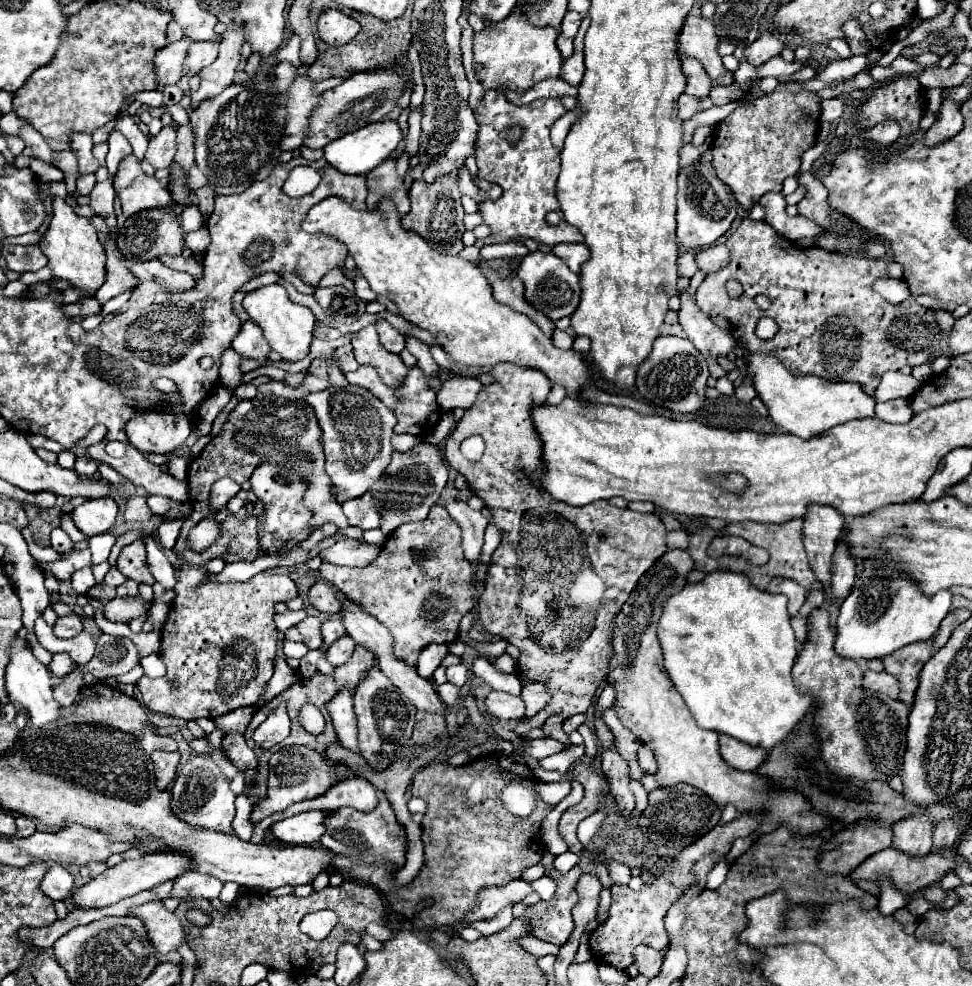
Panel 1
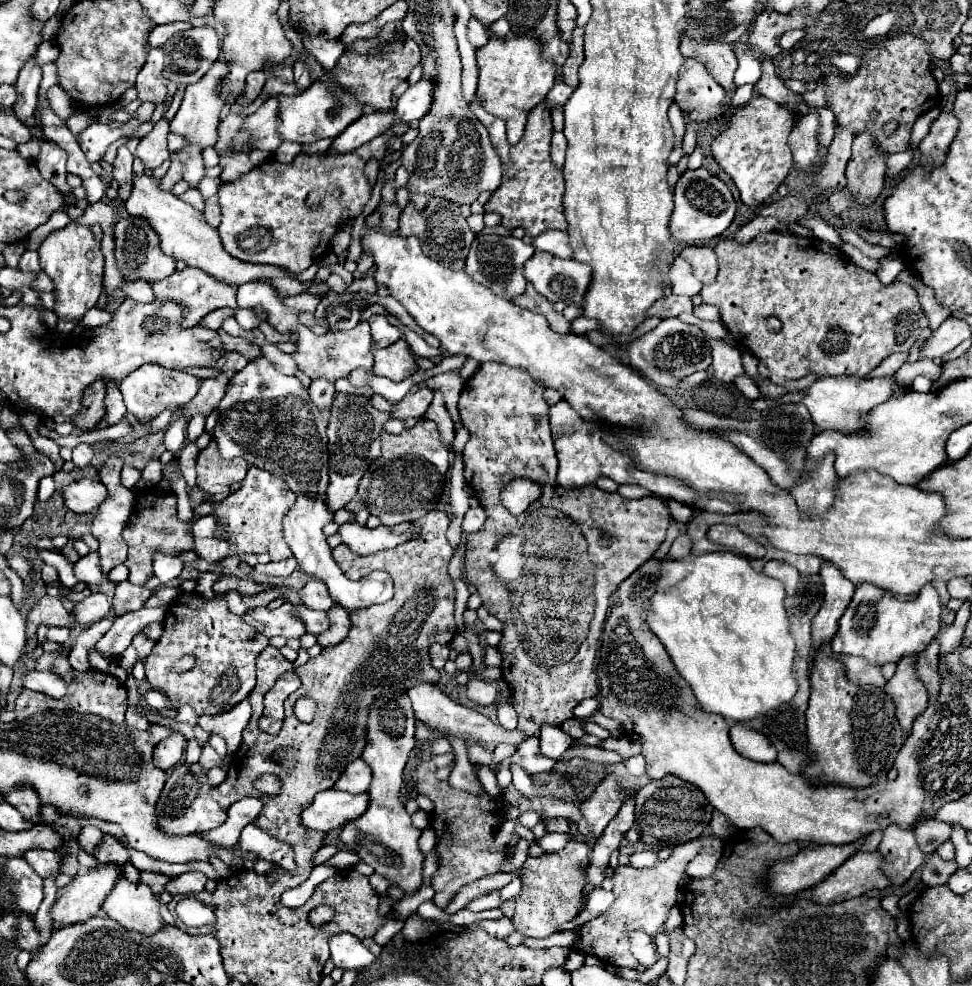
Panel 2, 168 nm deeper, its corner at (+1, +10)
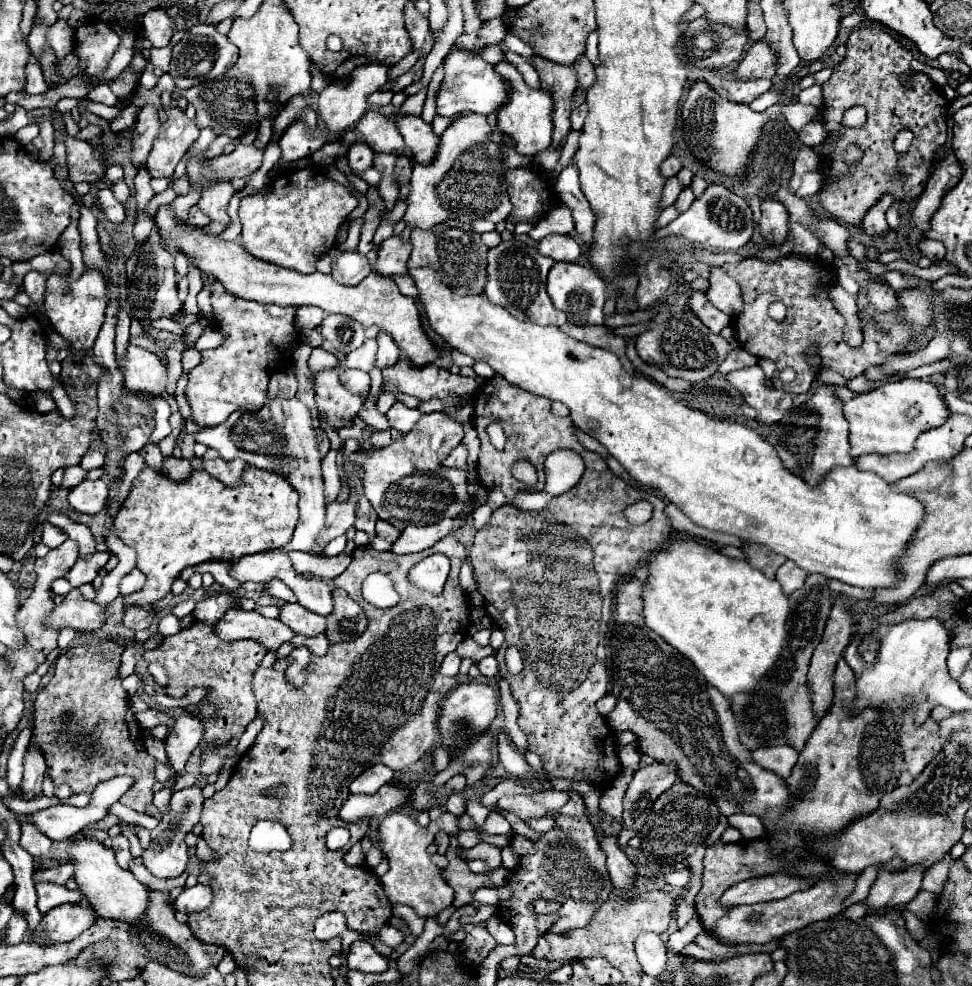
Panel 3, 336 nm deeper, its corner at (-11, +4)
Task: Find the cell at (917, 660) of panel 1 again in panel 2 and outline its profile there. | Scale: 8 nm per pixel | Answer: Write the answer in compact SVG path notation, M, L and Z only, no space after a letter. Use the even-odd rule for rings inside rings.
M905 656L903 662L897 664L895 676L885 684L885 692L893 698L897 706L897 720L903 728L903 736L911 734L911 726L917 716L927 710L927 690L915 676L915 662L917 658Z

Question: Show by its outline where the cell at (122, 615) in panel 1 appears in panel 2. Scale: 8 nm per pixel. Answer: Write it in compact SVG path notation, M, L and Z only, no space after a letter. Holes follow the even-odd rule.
M91 594L85 600L75 604L73 616L75 622L81 626L91 626L95 622L99 622L101 618L105 618L111 612L111 602L105 594Z

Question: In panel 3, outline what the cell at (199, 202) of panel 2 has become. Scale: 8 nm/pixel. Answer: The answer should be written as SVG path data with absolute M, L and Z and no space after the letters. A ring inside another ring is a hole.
M195 204L191 210L189 210L189 222L193 226L207 226L211 222L211 218L207 218L207 214L203 214L203 210L199 210L199 206Z

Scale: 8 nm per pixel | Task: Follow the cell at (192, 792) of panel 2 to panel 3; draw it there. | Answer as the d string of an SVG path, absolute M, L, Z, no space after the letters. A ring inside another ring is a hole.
M189 786L179 792L173 792L173 796L169 800L169 810L161 814L159 826L155 830L151 830L151 844L143 852L143 864L147 866L147 870L153 876L175 878L175 876L183 874L185 864L187 864L187 860L185 860L187 858L187 844L185 844L183 836L187 832L191 832L193 826L199 822L203 802L205 802L205 798L203 798L203 792L199 786Z

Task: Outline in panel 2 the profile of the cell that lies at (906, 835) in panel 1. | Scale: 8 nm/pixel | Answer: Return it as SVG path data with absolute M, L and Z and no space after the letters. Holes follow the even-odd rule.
M897 826L887 828L877 850L885 860L883 874L891 886L905 884L911 874L925 862L925 854L919 850L913 830L903 830Z

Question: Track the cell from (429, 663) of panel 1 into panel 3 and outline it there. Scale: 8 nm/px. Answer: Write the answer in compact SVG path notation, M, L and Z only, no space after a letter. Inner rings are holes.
M457 652L447 654L447 656L443 658L443 664L441 664L441 674L443 674L443 676L457 676L459 664L461 664L461 658L457 656Z

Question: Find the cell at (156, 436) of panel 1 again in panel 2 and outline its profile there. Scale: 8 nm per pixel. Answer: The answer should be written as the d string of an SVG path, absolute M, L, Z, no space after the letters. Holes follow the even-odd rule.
M143 364L119 382L119 390L123 394L127 412L135 414L139 418L147 418L147 416L157 416L163 410L177 412L187 400L191 400L197 394L199 380L195 376L181 372L181 370L163 368L159 364Z

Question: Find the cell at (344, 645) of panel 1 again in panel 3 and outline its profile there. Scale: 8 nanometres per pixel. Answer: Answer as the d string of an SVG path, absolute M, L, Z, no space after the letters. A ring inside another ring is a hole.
M339 588L333 590L333 602L335 608L327 616L327 632L325 632L329 644L361 636L367 628L367 618L361 606L355 600L351 600L345 590Z

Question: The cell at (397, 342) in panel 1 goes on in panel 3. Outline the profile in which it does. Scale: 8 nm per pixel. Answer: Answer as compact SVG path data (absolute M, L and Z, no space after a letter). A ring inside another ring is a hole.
M379 332L377 334L377 342L379 342L379 352L377 352L377 366L379 368L385 368L385 366L391 366L399 360L401 356L401 350L399 346L395 346L395 340L387 334L387 332Z

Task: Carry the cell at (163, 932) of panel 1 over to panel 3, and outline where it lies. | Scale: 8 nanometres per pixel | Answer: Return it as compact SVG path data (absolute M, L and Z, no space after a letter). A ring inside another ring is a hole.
M81 836L73 840L73 844L69 846L69 854L75 866L75 880L79 882L81 892L101 918L115 918L127 924L143 920L149 906L149 890L133 876L131 870L123 870L117 866L113 850L105 848L93 836Z

